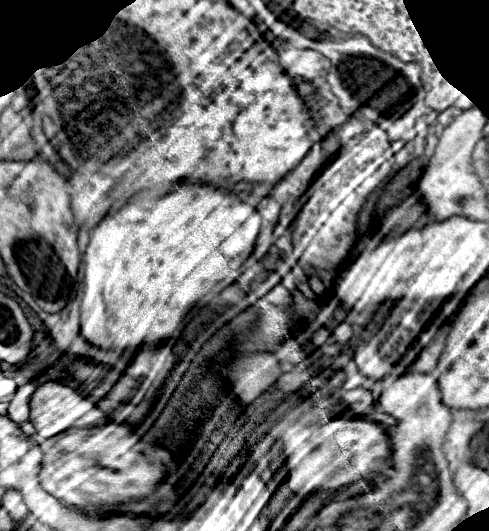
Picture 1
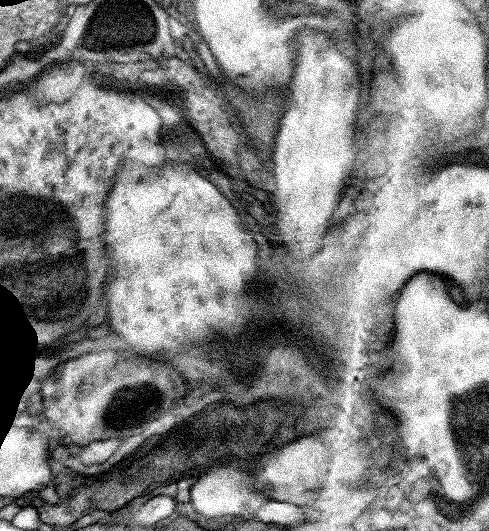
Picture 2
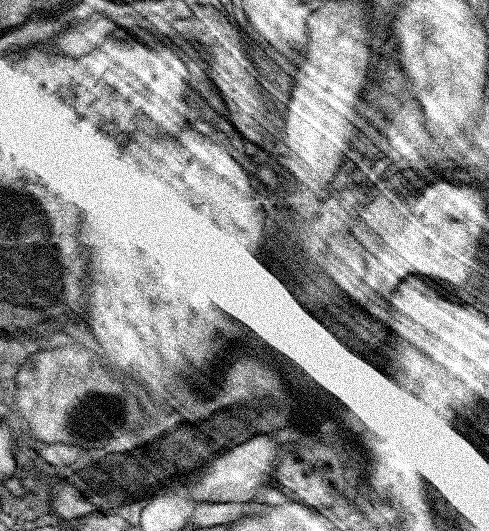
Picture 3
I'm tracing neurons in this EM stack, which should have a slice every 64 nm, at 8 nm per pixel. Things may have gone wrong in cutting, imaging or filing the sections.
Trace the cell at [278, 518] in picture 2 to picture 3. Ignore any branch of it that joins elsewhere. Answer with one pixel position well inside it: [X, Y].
[208, 515]

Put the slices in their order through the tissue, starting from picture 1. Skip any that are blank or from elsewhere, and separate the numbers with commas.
1, 3, 2

